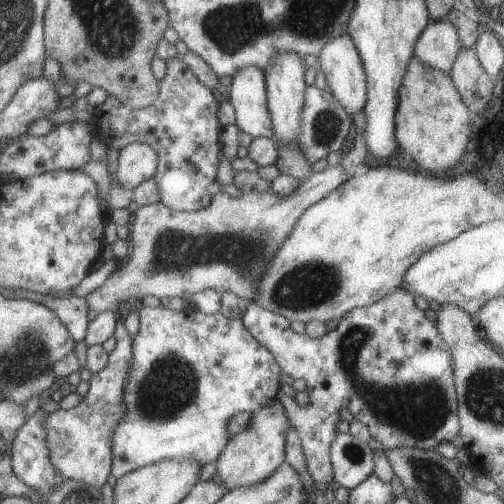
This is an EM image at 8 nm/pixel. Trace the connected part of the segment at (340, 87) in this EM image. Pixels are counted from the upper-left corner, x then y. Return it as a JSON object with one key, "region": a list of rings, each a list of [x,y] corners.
{"region":[[[342,33],[327,42],[318,56],[317,66],[326,76],[331,92],[336,100],[346,109],[350,116],[363,110],[367,101],[367,76],[357,46],[348,33]]]}

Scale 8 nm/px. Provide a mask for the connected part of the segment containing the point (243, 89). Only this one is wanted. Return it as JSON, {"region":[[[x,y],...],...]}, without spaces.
{"region":[[[254,65],[242,67],[233,76],[229,99],[235,108],[239,130],[254,137],[275,135],[267,107],[264,70]]]}

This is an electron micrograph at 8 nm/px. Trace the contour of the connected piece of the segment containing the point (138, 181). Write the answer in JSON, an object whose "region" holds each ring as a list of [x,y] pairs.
{"region":[[[130,143],[119,152],[117,177],[122,187],[133,190],[155,176],[159,156],[150,145]]]}

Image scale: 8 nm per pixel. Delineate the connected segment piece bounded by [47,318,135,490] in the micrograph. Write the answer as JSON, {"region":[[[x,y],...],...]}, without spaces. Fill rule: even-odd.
{"region":[[[121,318],[117,320],[113,336],[116,344],[109,354],[108,364],[106,368],[92,375],[89,391],[84,400],[73,409],[60,409],[56,412],[51,410],[47,415],[49,441],[53,450],[53,461],[57,467],[67,479],[76,479],[100,490],[112,472],[115,429],[127,417],[125,390],[128,388],[135,354],[132,335],[128,333]]]}

